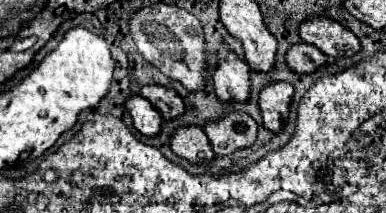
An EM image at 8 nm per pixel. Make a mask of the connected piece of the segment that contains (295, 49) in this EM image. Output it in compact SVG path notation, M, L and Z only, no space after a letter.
M302 42L302 44L294 44L292 48L288 48L286 62L298 74L312 74L328 66L332 60L326 54L322 54L316 46Z

